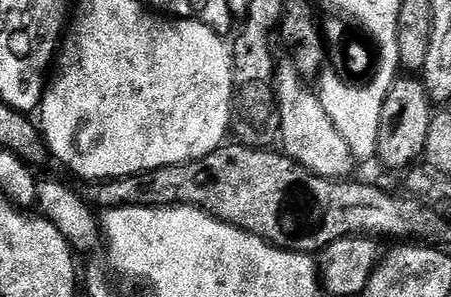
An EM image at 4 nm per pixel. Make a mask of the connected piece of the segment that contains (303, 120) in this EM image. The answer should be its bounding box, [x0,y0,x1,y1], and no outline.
[275,60,357,181]

